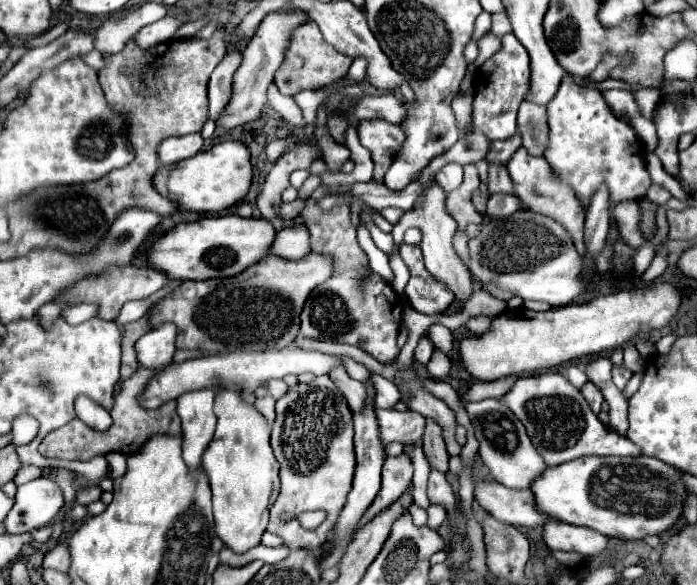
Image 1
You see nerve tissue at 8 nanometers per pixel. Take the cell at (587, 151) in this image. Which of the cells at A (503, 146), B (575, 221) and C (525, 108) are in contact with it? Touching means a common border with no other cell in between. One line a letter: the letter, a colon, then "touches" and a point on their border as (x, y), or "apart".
A: apart
B: touches (563, 184)
C: touches (547, 132)

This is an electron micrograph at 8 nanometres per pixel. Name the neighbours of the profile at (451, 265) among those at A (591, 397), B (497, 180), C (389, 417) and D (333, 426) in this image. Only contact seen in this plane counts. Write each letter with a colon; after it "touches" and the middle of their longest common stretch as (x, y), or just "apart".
A: apart
B: apart
C: apart
D: apart

